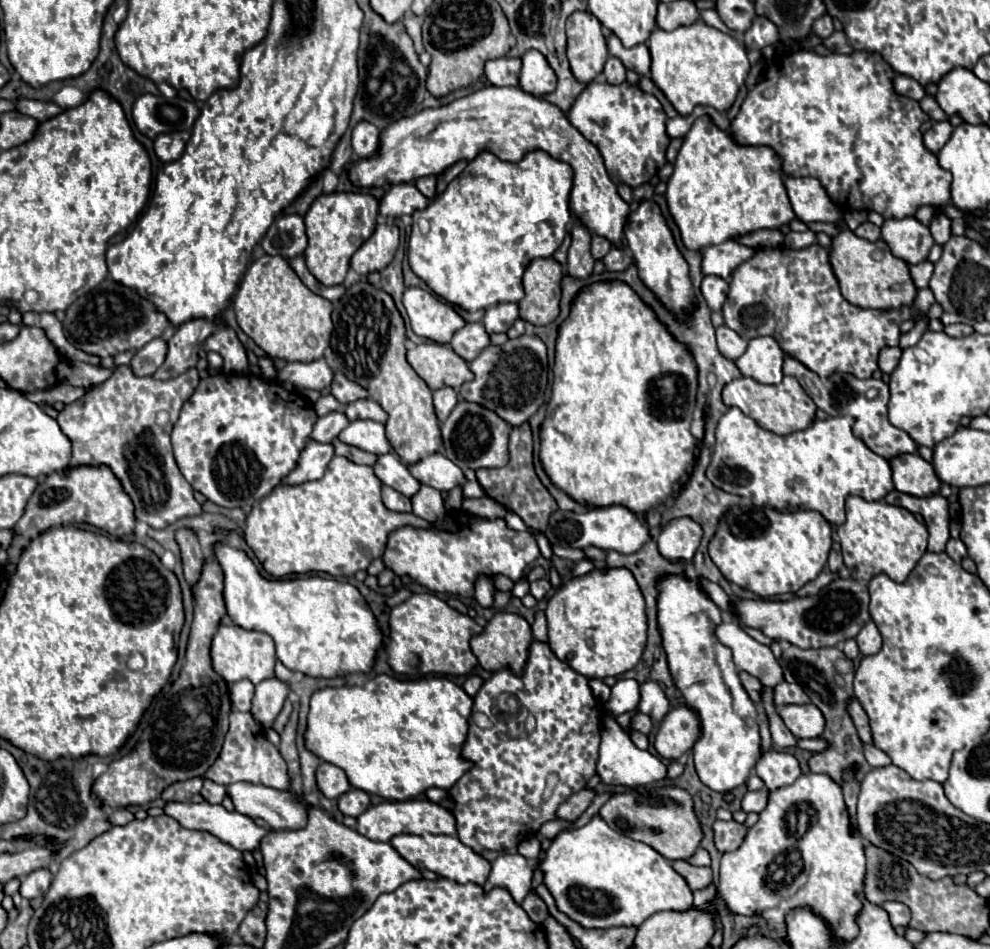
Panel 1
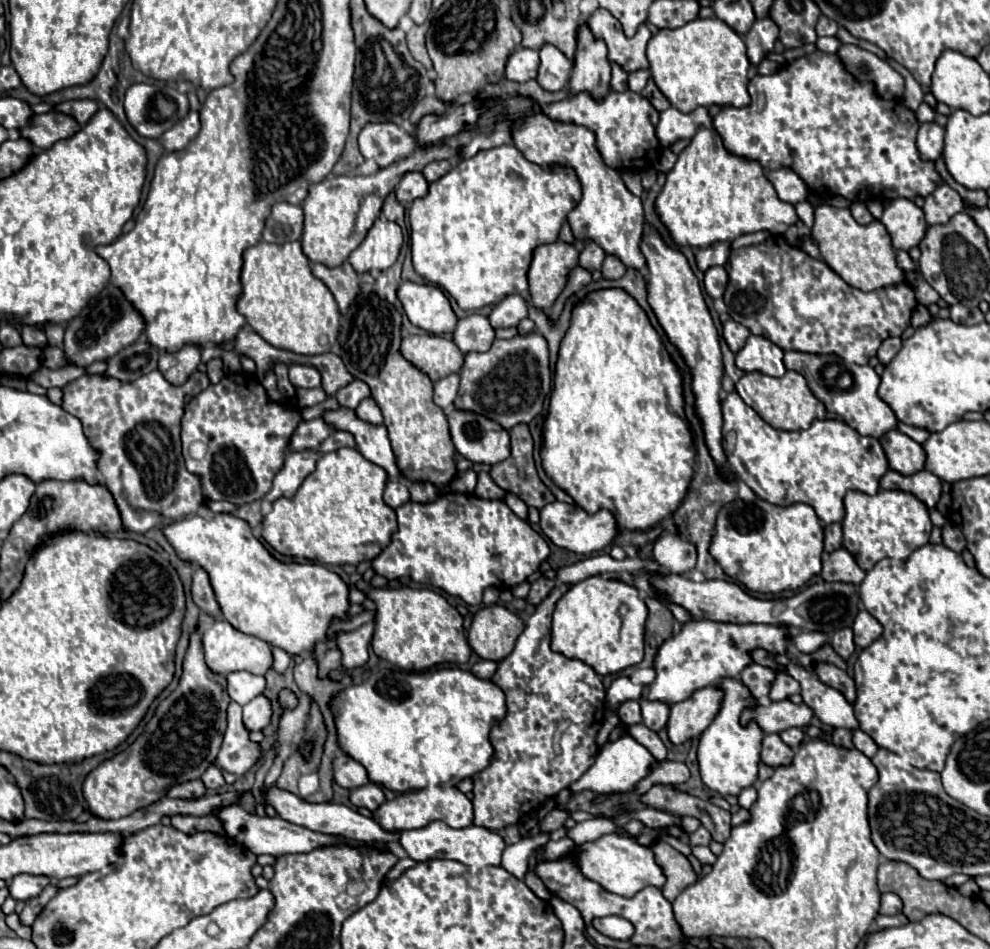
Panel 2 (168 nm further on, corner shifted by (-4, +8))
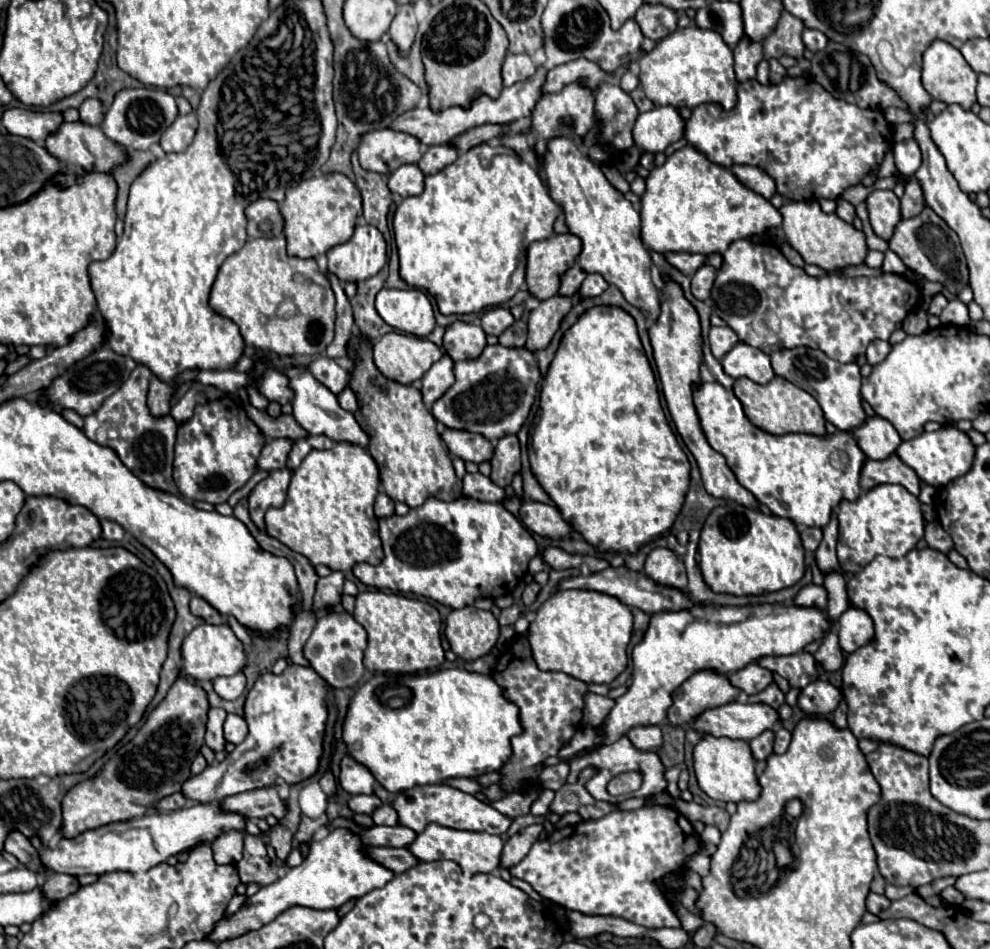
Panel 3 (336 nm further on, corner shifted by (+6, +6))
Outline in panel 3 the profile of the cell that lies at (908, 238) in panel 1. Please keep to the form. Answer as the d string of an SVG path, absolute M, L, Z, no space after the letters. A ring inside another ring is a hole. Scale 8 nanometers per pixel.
M876 189L866 197L866 209L870 217L870 225L878 237L888 241L892 235L892 227L902 219L900 201L890 189Z

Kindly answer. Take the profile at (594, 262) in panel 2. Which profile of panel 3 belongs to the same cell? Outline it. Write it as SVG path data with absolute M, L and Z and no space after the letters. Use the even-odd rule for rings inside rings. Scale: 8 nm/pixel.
M574 265L572 269L568 269L564 273L564 277L562 277L562 287L560 287L558 295L562 295L562 297L574 297L574 293L580 289L580 283L584 281L584 277L586 277L586 273L580 271L578 265Z

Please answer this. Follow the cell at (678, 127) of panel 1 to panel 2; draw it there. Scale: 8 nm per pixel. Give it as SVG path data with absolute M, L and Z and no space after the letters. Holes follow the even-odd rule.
M670 107L660 113L656 133L662 145L670 147L678 139L692 139L700 127L712 127L712 115L708 113L708 109L704 111L700 107L692 113L682 113L676 107Z

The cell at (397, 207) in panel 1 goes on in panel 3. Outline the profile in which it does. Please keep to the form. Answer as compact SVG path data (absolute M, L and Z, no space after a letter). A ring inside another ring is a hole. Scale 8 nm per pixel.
M402 165L390 175L388 187L400 197L420 195L420 191L424 191L424 173L418 165Z

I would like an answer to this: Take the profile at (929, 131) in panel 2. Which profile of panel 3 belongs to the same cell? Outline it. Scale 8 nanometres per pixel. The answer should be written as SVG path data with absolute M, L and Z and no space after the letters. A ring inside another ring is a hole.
M914 139L894 145L894 163L896 163L896 171L902 175L914 175L918 171L922 163L922 155Z

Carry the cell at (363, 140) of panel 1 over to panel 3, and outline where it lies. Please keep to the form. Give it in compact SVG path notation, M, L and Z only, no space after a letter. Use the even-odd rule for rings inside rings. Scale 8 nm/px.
M388 129L364 135L358 155L360 165L376 173L392 173L400 165L418 163L422 159L420 141L414 135Z

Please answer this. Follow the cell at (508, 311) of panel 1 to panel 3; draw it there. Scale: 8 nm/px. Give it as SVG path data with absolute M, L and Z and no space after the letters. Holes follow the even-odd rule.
M492 307L490 311L486 311L482 315L482 329L488 335L502 335L510 325L514 323L514 317L510 313L510 309L506 307Z

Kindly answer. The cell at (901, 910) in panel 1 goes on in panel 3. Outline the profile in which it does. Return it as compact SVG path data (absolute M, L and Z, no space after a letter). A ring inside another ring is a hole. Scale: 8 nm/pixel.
M870 893L866 897L866 909L874 915L878 915L882 909L888 909L890 907L890 901L886 899L886 895L878 895L878 893Z

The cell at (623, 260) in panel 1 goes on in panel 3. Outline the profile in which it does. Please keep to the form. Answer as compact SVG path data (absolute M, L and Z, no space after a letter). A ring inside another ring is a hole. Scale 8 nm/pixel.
M586 275L584 283L580 287L580 295L586 297L586 299L588 297L598 297L598 295L602 295L606 291L606 287L608 287L608 283L606 283L606 279L602 275Z

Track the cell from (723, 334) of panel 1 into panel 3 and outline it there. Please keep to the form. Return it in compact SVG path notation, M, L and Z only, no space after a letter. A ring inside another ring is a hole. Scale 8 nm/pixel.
M712 327L708 333L708 343L712 355L722 359L738 343L738 335L730 327Z

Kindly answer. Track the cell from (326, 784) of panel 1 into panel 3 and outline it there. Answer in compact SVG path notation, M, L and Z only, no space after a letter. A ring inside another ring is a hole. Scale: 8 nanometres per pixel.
M344 757L340 765L340 785L350 795L370 795L374 791L376 779L366 765L354 761L352 757Z

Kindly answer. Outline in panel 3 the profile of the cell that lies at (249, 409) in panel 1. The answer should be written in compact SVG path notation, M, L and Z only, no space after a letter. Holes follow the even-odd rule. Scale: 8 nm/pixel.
M230 399L198 405L194 417L180 425L174 455L174 483L186 499L206 501L212 505L224 503L234 491L246 485L256 471L256 459L266 439L262 431L248 421L244 409Z

